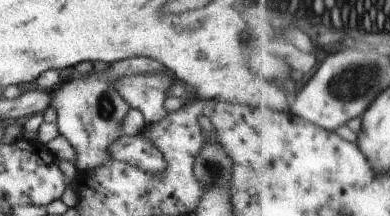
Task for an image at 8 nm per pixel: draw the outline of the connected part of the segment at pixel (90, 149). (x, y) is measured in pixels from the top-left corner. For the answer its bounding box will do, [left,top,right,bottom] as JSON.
[47,58,163,172]

